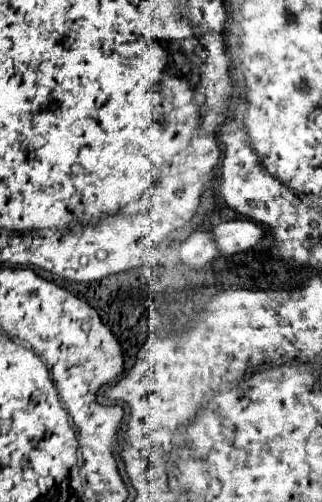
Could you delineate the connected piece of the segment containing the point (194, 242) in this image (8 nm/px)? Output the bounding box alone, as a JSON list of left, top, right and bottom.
[180,230,222,268]

